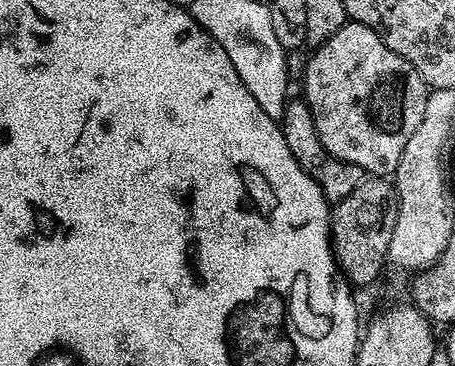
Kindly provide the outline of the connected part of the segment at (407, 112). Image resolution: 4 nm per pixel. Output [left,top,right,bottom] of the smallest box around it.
[302,22,429,177]

